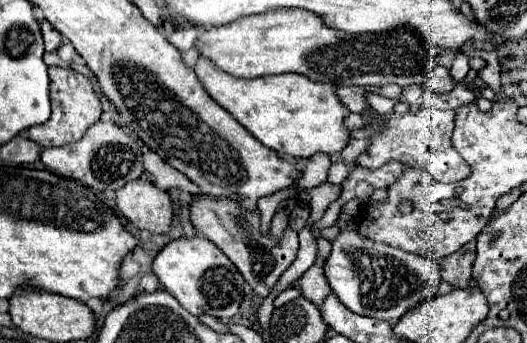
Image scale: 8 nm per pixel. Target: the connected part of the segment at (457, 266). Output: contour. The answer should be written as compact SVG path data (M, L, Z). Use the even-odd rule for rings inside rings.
M477 241L465 243L457 253L451 253L449 257L443 257L441 261L441 279L451 283L453 287L467 287L471 281L471 265L475 253Z

